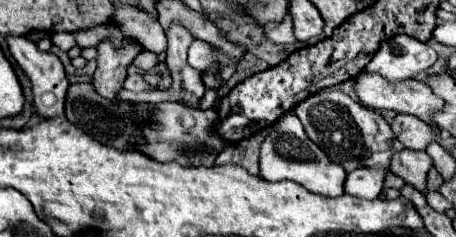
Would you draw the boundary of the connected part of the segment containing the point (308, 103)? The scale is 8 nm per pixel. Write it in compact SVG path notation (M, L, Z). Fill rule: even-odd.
M319 91L301 101L295 107L295 113L301 119L309 139L319 145L325 155L331 161L339 163L347 173L357 167L389 167L391 155L403 149L389 123L379 113L363 107L341 91Z

